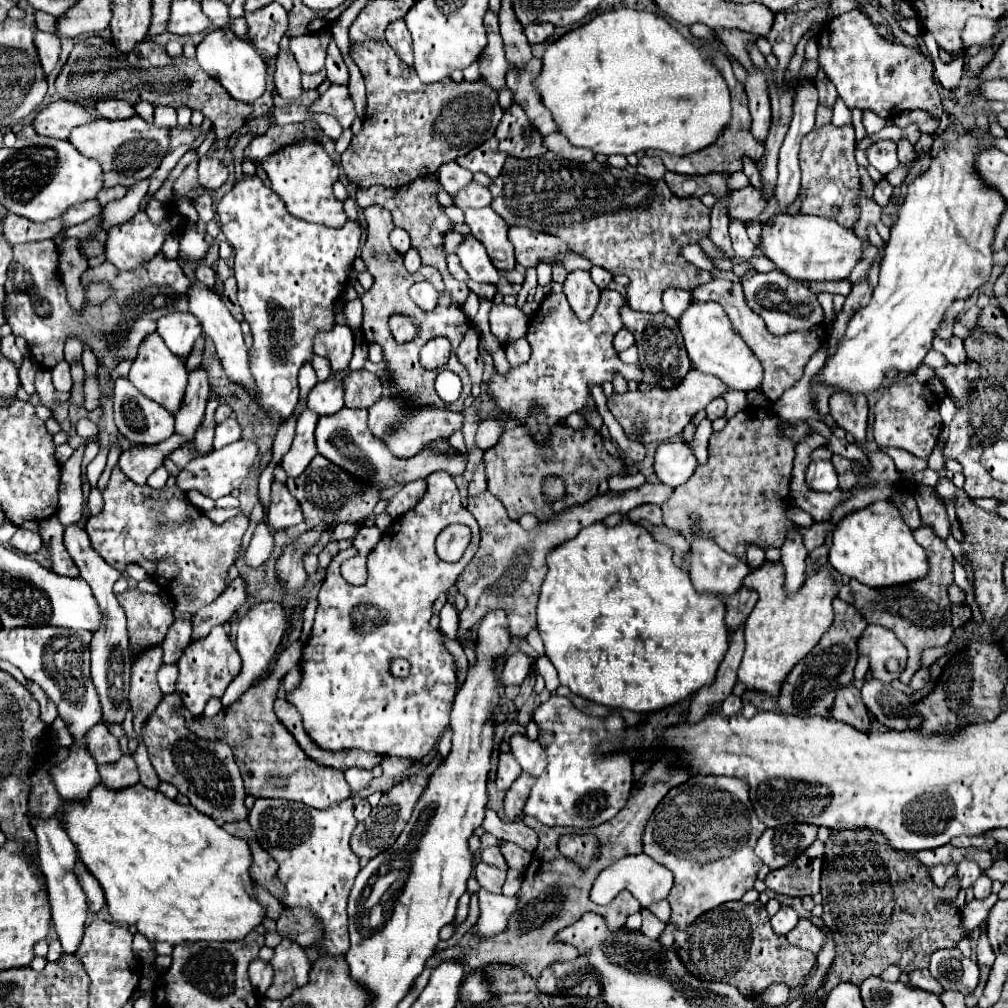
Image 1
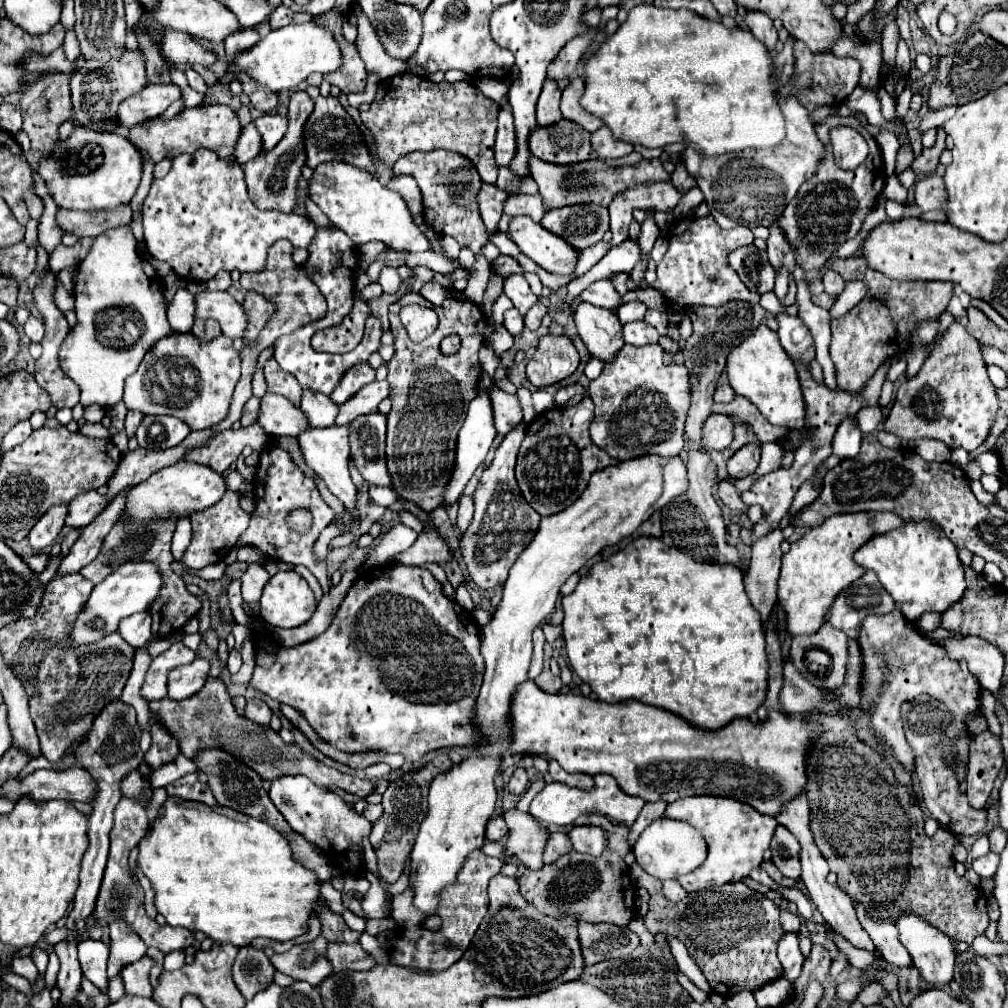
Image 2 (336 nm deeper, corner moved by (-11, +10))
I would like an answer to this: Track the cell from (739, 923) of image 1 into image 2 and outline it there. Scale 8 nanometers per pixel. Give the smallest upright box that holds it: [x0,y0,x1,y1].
[629,862,783,998]

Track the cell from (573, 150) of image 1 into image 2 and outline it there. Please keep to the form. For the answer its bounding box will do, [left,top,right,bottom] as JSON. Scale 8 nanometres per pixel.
[591,126,633,160]

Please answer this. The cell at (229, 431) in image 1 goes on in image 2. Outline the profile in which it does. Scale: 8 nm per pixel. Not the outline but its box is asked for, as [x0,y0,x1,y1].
[257,392,309,436]

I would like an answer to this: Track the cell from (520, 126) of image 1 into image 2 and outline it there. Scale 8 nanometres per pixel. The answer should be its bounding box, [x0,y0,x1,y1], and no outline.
[529,120,597,164]

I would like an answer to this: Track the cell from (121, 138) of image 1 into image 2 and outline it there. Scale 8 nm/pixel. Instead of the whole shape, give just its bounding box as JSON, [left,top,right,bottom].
[127,104,239,164]

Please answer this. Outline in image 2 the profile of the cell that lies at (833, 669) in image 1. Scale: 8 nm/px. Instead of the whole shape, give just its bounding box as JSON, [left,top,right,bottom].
[829,570,895,638]

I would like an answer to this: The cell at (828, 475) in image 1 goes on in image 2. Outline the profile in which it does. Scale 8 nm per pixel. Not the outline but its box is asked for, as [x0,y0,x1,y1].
[833,416,861,458]

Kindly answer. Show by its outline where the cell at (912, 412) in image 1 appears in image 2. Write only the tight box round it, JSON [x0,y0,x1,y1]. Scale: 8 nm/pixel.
[885,324,997,452]

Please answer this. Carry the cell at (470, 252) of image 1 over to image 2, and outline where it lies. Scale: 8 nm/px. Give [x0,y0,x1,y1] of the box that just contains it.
[503,274,539,314]

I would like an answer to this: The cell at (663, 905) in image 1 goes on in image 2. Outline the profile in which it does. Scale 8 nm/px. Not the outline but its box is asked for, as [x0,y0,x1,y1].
[661,880,687,902]

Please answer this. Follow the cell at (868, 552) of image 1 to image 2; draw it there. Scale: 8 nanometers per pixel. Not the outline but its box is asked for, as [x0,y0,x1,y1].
[853,520,965,622]

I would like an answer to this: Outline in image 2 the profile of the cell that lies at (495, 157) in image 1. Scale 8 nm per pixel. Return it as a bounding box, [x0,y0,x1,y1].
[495,108,517,166]

